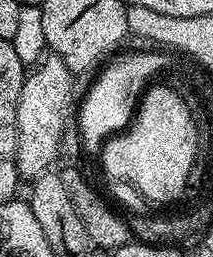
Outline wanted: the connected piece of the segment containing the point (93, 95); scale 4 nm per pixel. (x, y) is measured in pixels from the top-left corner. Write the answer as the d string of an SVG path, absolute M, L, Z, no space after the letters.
M149 50L146 53L124 52L108 60L98 72L99 77L88 91L79 111L77 130L82 150L93 155L98 154L101 146L121 130L124 130L133 119L140 96L151 77L164 72L169 66L170 54L160 50Z

